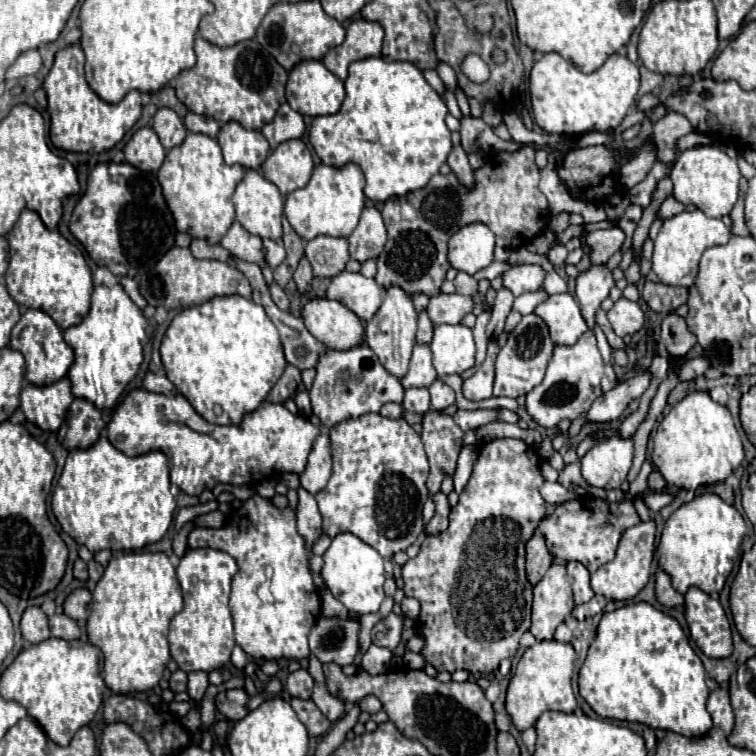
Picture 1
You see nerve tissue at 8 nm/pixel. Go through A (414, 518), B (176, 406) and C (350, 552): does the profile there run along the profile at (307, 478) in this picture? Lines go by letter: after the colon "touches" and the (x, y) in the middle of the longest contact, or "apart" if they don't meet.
A: touches (332, 463)
B: touches (310, 452)
C: apart

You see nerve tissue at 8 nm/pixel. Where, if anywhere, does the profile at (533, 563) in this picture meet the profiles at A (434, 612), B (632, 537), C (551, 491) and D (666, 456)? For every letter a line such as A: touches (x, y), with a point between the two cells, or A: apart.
A: touches (525, 559)
B: apart
C: apart
D: apart

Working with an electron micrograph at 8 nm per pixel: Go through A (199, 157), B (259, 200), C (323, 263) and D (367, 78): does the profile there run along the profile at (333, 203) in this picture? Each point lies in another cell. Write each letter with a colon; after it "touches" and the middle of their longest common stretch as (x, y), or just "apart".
A: apart
B: touches (283, 206)
C: touches (327, 236)
D: touches (359, 168)

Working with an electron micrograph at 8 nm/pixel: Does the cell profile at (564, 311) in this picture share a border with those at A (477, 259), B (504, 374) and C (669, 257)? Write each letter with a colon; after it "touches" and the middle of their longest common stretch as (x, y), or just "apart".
A: apart
B: touches (545, 326)
C: apart

